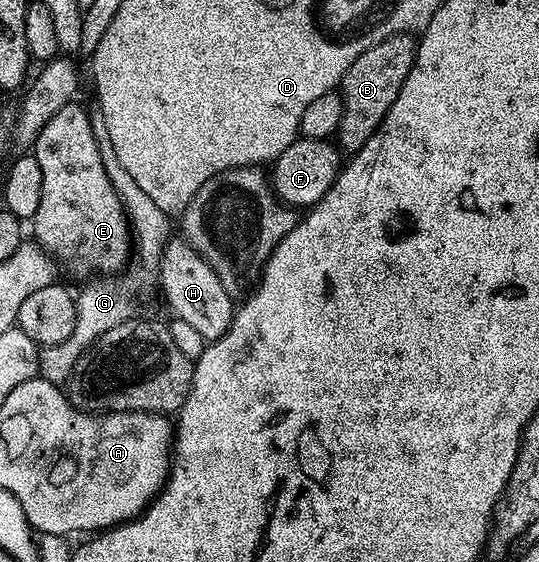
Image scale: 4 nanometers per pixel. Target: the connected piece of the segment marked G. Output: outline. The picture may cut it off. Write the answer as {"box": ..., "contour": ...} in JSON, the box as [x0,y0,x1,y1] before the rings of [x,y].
{"box":[39,273,143,385],"contour":[[[124,273],[99,274],[90,277],[88,282],[75,296],[76,308],[75,328],[72,336],[56,346],[46,346],[40,351],[39,374],[51,383],[64,385],[73,371],[81,354],[97,342],[99,336],[119,324],[132,321],[138,315],[139,296],[143,290],[143,282],[139,278],[125,278]]]}

